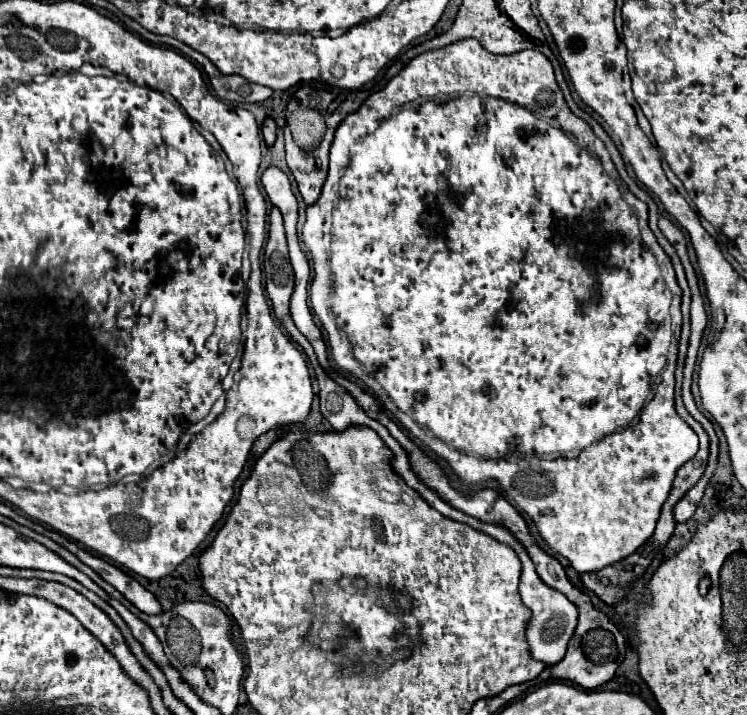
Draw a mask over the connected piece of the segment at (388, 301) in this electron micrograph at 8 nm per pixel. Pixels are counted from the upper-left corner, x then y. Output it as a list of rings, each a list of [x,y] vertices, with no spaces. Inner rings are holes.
[[[460,40],[458,44],[450,44],[450,48],[426,52],[426,54],[420,54],[418,58],[414,58],[398,76],[394,76],[386,84],[384,90],[368,96],[364,100],[364,104],[360,106],[360,110],[350,114],[338,126],[332,148],[330,148],[326,181],[319,199],[306,209],[306,224],[302,230],[304,244],[312,254],[314,275],[309,288],[312,310],[319,318],[323,329],[328,332],[328,342],[332,346],[332,358],[338,364],[338,368],[348,370],[354,376],[358,376],[362,382],[366,382],[368,388],[380,398],[384,408],[390,410],[392,416],[410,434],[414,434],[418,440],[428,444],[432,452],[442,456],[466,484],[484,484],[484,482],[494,480],[498,484],[500,492],[504,494],[504,498],[512,506],[516,506],[518,510],[528,514],[534,520],[540,536],[548,542],[548,546],[554,548],[564,558],[568,558],[572,568],[578,572],[596,572],[596,570],[610,566],[610,564],[630,556],[632,552],[636,552],[654,534],[654,528],[656,528],[656,522],[660,516],[660,508],[662,508],[664,500],[668,498],[668,492],[672,490],[672,480],[676,476],[676,470],[686,460],[694,458],[694,454],[698,452],[696,432],[674,410],[674,368],[676,368],[676,354],[678,354],[678,338],[672,338],[672,330],[670,330],[670,314],[668,314],[670,290],[666,288],[666,282],[660,276],[660,268],[656,264],[656,258],[648,250],[648,248],[660,246],[656,242],[652,230],[648,228],[648,206],[644,202],[640,202],[624,184],[618,190],[618,184],[610,178],[614,178],[618,184],[622,184],[604,144],[596,138],[592,128],[582,118],[574,116],[572,110],[566,106],[564,96],[554,80],[552,64],[550,64],[550,60],[546,60],[546,56],[542,56],[542,52],[522,50],[522,52],[510,54],[510,56],[498,56],[498,54],[486,52],[476,40]],[[436,90],[438,90],[438,94],[446,94],[446,96],[438,96],[434,100],[426,100],[424,104],[402,108],[400,112],[396,112],[400,106],[414,102],[416,98],[436,96]],[[468,92],[486,94],[486,96],[460,96],[460,94],[468,94]],[[532,112],[536,116],[556,118],[560,128],[576,144],[560,128],[550,126],[544,120],[538,120]],[[330,226],[332,226],[332,258],[330,258]],[[660,372],[662,372],[662,376],[660,376],[660,384],[654,390],[654,398],[644,406],[644,402],[652,390],[652,384],[656,382]],[[638,412],[640,412],[638,424],[628,426],[632,422],[632,418],[638,416]]]

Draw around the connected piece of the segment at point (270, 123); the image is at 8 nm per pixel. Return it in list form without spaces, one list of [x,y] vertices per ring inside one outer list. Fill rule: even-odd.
[[[266,118],[264,124],[262,124],[262,136],[264,136],[264,142],[266,146],[272,146],[274,140],[276,140],[276,124],[272,118]]]

